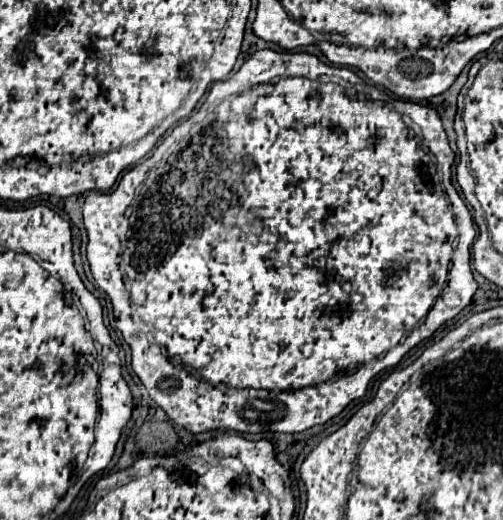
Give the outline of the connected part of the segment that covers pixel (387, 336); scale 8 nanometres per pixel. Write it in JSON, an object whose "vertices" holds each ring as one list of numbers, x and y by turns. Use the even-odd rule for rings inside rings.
{"vertices":[[272,48,258,50,250,60,246,60,242,64,242,68,232,78,228,78,224,82,216,82,210,90,210,92,218,92,220,98,224,98,228,94,230,96,240,94,250,88,248,96,240,98,238,102,230,102,228,106,224,102,220,102,220,104,208,108,206,112,198,110,184,124,176,126,172,130,172,134,166,136,158,144,158,148,154,150,154,154,148,160,144,160,142,164,138,164,122,176,122,178,128,178,128,174,134,174,134,178,132,178,134,182,120,180,120,184,116,186,114,192,90,192,84,202,84,226,88,232,86,258,88,258,94,280,112,300,118,330,122,332,124,340,132,348,132,370,142,380,144,388,148,390,148,396,168,414,168,418,174,424,178,424,194,434,214,432,214,430,234,430,234,432,242,432,242,434,302,432,316,424,328,422,330,418,340,414,354,398,362,398,368,390,370,380,376,374,395,367,410,348,429,339,444,322,448,322,456,314,460,314,472,302,472,296,478,288,478,284,472,276,472,268,470,268,470,246,474,242,476,230,470,211,450,182,450,168,454,162,454,152,448,144,448,136,444,132,438,110,430,108,430,106,422,106,418,102,408,102,408,100,394,100,394,108,396,108,394,110,392,98,384,90,380,90,376,86,368,86,368,84,346,88,332,80,320,80,318,76,324,76,324,74,328,76,328,72,332,76,340,76,342,68,330,66,326,72,316,72,316,76,312,76,312,72,304,72,304,68,308,68,308,64,312,64,312,54,308,54,308,52,276,52],[306,76,312,76,316,80,306,78],[398,112,410,116,422,128,423,142,420,134,410,124,406,124],[424,148,429,149,435,156,435,164,444,174,444,186,446,186,448,196,442,186,442,176,436,172,432,156],[128,204,130,204,130,218,126,224,124,210,128,208],[458,236,459,243,454,250,454,242],[118,252,120,252,120,258,124,264,124,272,120,272],[124,274,126,274,126,282,131,284,129,292,124,284],[336,302,340,302,340,312,328,312,326,306,334,306]]}

